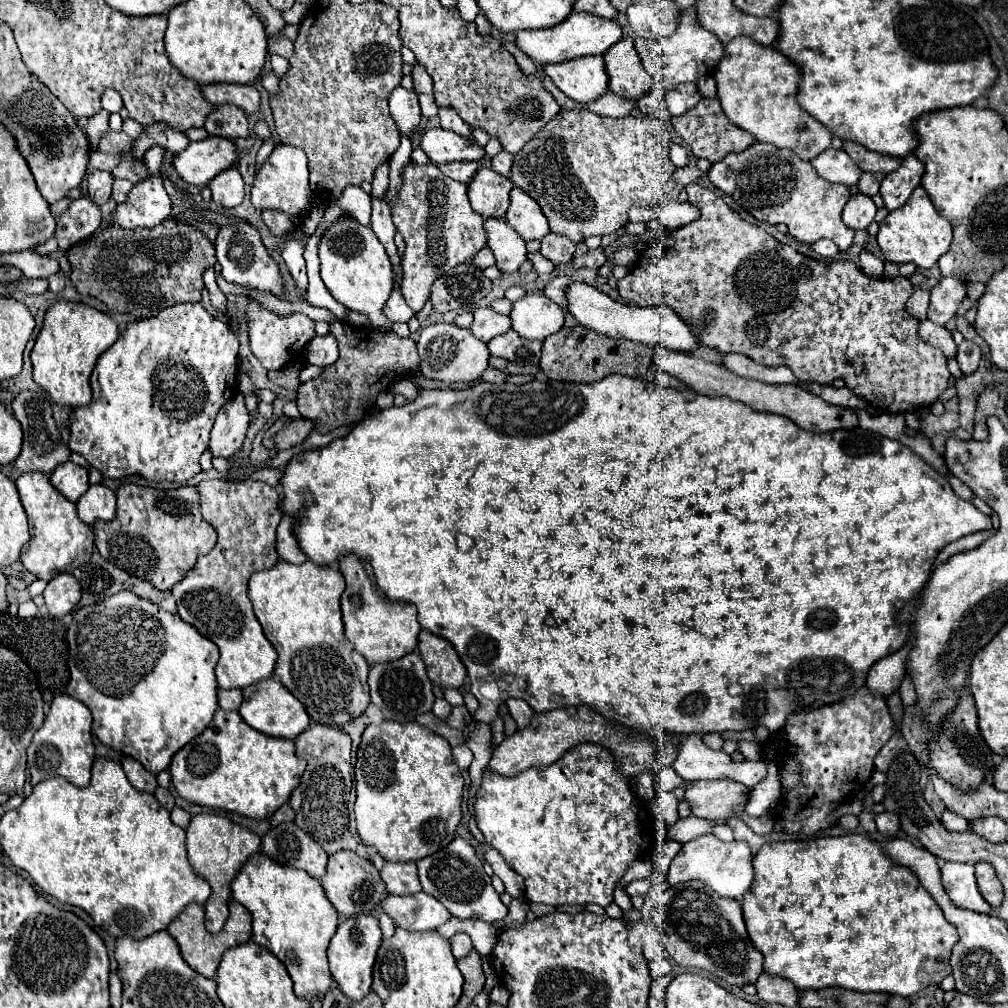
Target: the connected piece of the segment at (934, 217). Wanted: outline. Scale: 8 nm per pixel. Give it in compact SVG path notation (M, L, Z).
M922 187L914 189L908 203L888 213L888 217L880 223L878 231L878 245L886 261L914 263L920 269L930 269L940 259L940 255L944 255L950 249L950 243L952 243L952 225L948 223L948 219L940 217L928 193Z

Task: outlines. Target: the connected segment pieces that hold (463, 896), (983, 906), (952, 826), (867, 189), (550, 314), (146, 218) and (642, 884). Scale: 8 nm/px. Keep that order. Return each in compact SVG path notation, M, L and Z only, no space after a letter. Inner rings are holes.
M456 837L450 845L440 849L434 855L428 855L418 861L418 877L422 889L436 897L452 915L462 919L482 919L486 923L498 923L508 915L506 905L500 901L500 895L492 887L492 879L484 873L482 861L474 855L472 845L464 837Z
M946 861L940 871L942 871L944 889L950 897L950 901L956 903L956 907L976 911L976 913L984 913L984 915L994 913L992 905L988 905L988 901L978 891L972 863Z
M948 809L942 815L942 823L944 823L944 827L948 827L948 831L968 831L968 827L970 827L964 817L960 817Z
M862 173L860 181L858 181L858 189L860 189L860 193L874 197L874 195L878 193L878 189L880 189L882 179L884 179L884 175L876 175L876 173Z
M526 293L510 309L512 329L524 339L546 339L564 327L564 311L540 293Z
M154 146L149 149L144 160L154 175L145 181L140 181L132 187L128 199L112 211L112 221L126 227L156 227L164 219L170 217L172 203L168 193L164 193L164 185L160 176L160 166L165 155L164 149Z
M634 879L634 881L630 881L630 885L626 887L626 891L628 891L630 897L632 897L632 895L646 895L648 889L650 889L650 879Z

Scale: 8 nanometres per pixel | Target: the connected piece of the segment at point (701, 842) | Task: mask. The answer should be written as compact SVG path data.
M702 835L698 839L684 843L680 853L672 859L668 883L678 885L684 881L692 881L692 879L704 881L708 887L712 887L722 897L742 899L742 893L752 885L752 879L754 879L752 853L750 853L748 843L744 843L744 841L722 843L714 835Z

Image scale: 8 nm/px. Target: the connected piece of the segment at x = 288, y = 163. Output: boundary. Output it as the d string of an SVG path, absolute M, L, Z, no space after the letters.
M278 145L270 157L260 165L252 183L252 205L258 209L280 209L290 217L302 217L310 207L310 187L308 187L308 165L306 155L298 147Z

